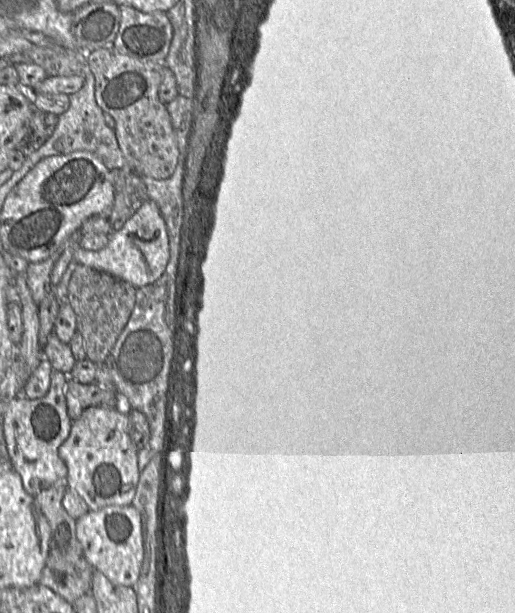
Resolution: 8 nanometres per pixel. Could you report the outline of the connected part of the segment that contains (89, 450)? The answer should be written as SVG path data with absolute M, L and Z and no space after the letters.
M122 403L119 409L108 409L108 408L101 408L96 406L87 407L86 409L83 410L82 414L78 419L72 421L69 436L58 448L59 457L65 463L68 470L66 477L66 484L67 484L66 491L75 492L78 496L80 496L88 505L90 511L96 511L101 508L105 508L107 506L130 506L135 496L137 484L140 477L140 470L138 469L138 456L137 456L138 449L134 446L128 434L127 414L128 414L128 410L123 409Z

